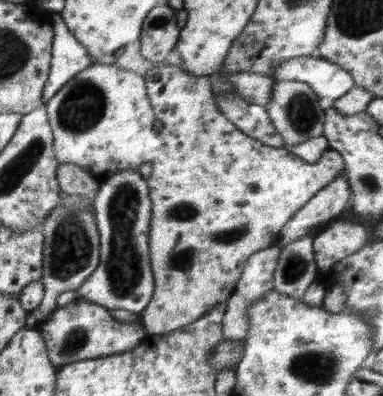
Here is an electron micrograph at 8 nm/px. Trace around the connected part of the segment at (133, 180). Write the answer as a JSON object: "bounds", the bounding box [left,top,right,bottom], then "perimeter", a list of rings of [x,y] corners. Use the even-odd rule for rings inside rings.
{"bounds":[75,170,155,313],"perimeter":[[[139,170],[116,173],[99,185],[92,200],[93,217],[100,235],[99,263],[88,280],[75,290],[76,296],[110,310],[141,313],[148,306],[155,287],[148,248],[151,208],[147,181]]]}

